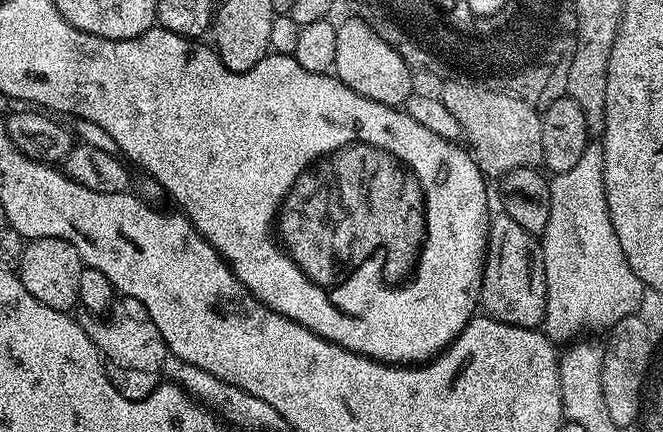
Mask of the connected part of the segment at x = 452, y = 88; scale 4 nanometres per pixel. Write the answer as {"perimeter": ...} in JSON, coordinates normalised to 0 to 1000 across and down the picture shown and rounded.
{"perimeter":[[[676,181],[668,194],[670,206],[661,213],[662,227],[673,255],[685,264],[698,322],[712,331],[712,368],[732,410],[759,412],[765,398],[807,389],[819,373],[816,262],[807,248],[763,215],[748,213],[724,190],[707,190],[700,181]]]}

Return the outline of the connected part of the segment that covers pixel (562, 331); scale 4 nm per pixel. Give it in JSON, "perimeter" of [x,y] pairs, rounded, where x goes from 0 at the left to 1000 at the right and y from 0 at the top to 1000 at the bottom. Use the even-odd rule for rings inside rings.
{"perimeter":[[[890,329],[861,394],[840,398],[831,410],[827,438],[830,491],[811,556],[824,634],[824,718],[817,766],[834,792],[863,792],[876,775],[873,769],[879,759],[896,759],[911,743],[922,755],[956,722],[973,664],[956,625],[950,625],[950,606],[944,606],[944,588],[938,588],[932,542],[926,542],[926,523],[920,514],[911,428],[910,331]]]}

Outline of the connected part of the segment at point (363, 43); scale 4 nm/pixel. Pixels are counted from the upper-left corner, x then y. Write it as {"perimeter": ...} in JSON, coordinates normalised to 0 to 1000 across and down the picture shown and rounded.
{"perimeter":[[[528,42],[507,56],[501,155],[507,183],[528,199],[534,218],[546,218],[546,227],[558,227],[564,236],[593,245],[608,245],[621,225],[623,160],[615,153],[600,118],[594,116],[587,97],[579,97],[549,46]]]}

